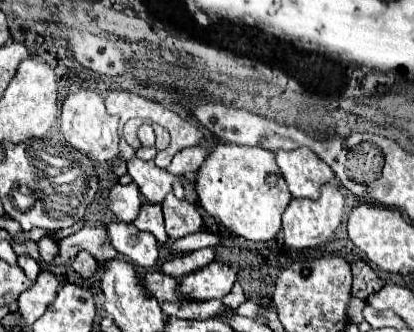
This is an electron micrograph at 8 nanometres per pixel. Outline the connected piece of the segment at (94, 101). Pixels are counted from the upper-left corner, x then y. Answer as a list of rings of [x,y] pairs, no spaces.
[[[75,90],[69,92],[61,104],[61,134],[67,140],[69,146],[89,154],[93,160],[97,162],[109,162],[119,150],[119,120],[111,114],[107,114],[105,104],[103,104],[103,96],[93,92],[93,90]]]

